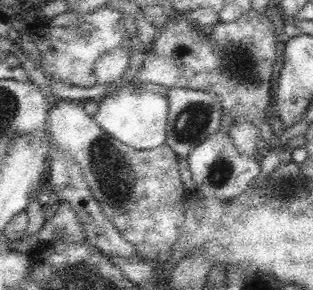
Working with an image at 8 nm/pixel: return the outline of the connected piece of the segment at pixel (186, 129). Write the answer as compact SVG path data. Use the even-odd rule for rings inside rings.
M175 87L168 91L169 106L166 124L166 146L169 146L179 158L187 158L194 146L204 142L218 131L222 120L221 100L215 94L186 87Z

